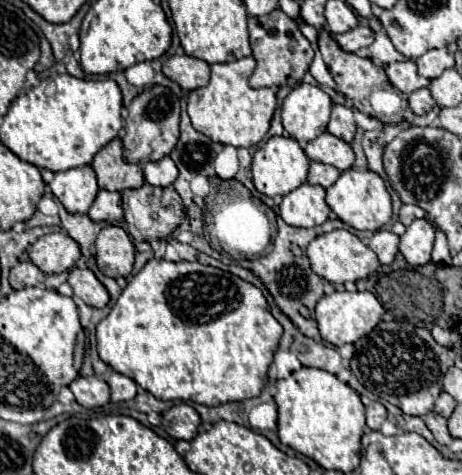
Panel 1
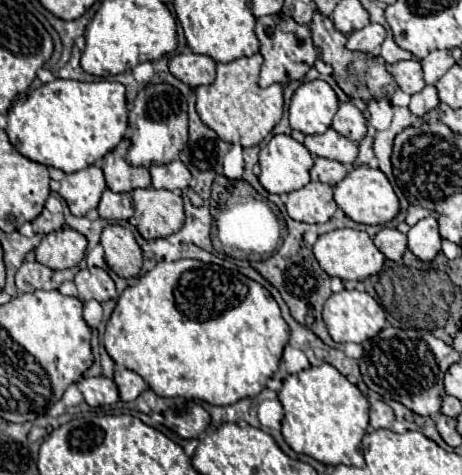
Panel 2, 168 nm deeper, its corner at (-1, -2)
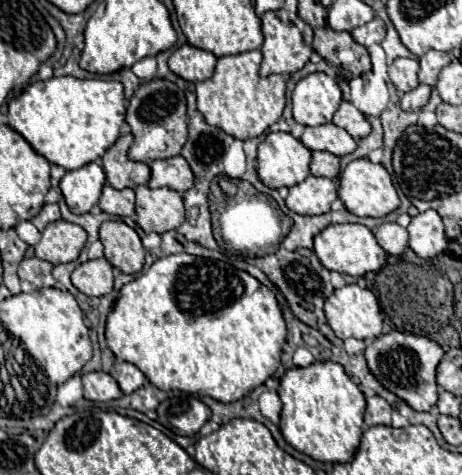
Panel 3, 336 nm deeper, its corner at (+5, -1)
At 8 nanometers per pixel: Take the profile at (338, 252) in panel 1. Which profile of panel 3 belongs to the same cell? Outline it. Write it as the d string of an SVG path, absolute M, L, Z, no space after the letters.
M342 223L342 225L328 225L322 233L314 239L314 251L320 259L320 263L330 269L338 271L342 275L354 275L362 277L368 271L378 271L386 263L386 251L378 245L374 233L360 223Z

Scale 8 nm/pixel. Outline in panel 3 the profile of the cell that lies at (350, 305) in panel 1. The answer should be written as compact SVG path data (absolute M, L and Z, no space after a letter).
M344 285L336 289L324 305L326 319L336 337L348 339L376 339L382 333L382 311L376 295L358 285Z

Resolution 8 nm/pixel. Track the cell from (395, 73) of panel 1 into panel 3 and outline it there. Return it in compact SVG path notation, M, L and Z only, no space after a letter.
M396 59L392 61L392 65L388 67L390 73L390 81L394 83L396 91L406 93L412 91L414 87L418 87L418 59Z

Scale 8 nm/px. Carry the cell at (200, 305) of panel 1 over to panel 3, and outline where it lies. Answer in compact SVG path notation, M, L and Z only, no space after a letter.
M176 253L160 257L152 267L126 283L106 321L106 343L120 361L128 361L162 391L186 391L232 403L262 385L280 365L286 323L276 295L250 273L224 261Z

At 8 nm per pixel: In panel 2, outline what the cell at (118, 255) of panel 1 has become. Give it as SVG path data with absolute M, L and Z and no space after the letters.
M112 224L106 226L100 238L100 244L106 254L106 264L120 276L120 278L132 278L138 276L142 268L142 250L134 240L134 234L120 226Z

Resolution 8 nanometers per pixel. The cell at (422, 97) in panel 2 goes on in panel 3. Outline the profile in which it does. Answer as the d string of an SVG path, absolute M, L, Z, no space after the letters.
M418 85L416 89L404 93L402 99L400 99L402 109L404 111L420 111L420 109L424 109L426 103L428 103L428 99L430 99L430 91L432 91L432 87Z

